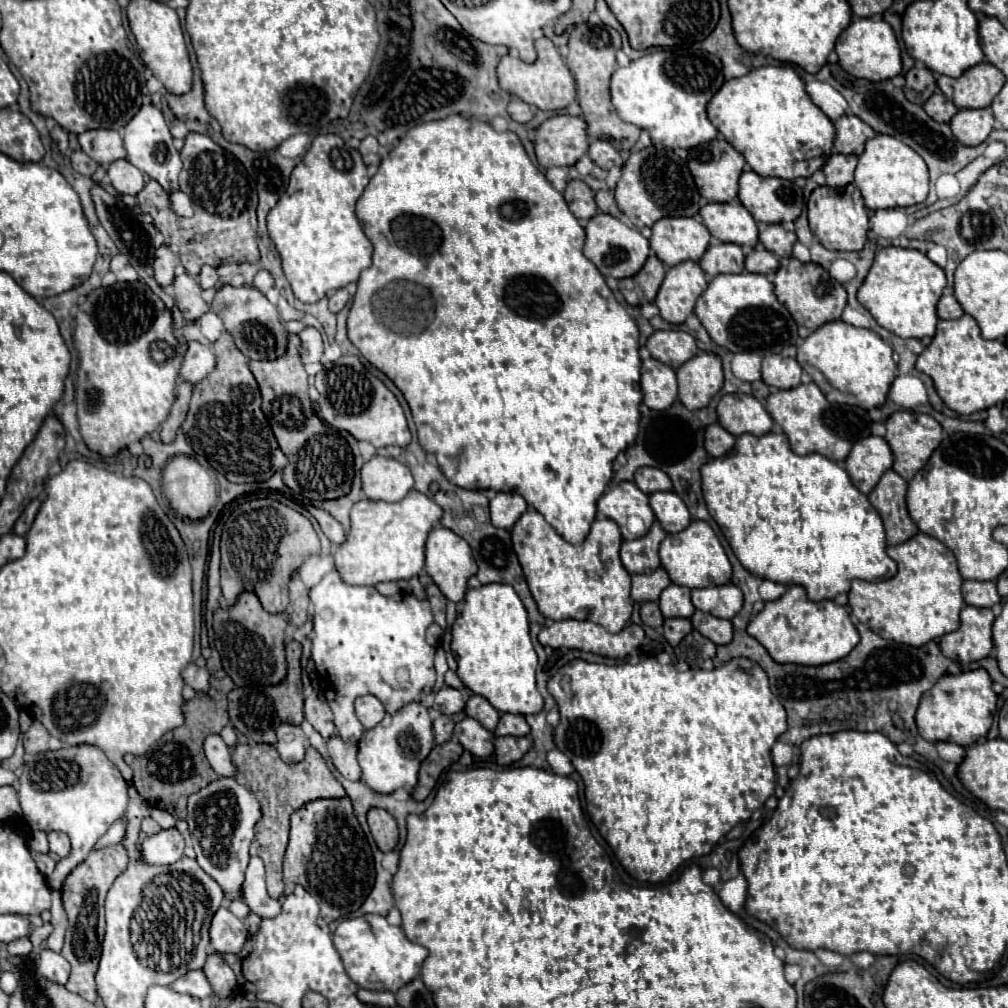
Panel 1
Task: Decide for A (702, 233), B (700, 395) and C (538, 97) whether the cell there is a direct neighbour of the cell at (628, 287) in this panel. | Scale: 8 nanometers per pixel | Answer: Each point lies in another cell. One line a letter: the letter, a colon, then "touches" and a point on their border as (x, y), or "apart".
A: touches (659, 258)
B: apart
C: apart

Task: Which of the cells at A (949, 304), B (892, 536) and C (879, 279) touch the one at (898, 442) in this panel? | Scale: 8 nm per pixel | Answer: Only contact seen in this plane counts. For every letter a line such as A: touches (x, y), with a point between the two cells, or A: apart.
A: apart
B: touches (899, 474)
C: apart

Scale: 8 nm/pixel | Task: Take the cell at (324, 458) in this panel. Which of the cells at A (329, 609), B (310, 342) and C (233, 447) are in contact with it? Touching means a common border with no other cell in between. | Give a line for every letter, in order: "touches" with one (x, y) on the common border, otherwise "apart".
A: apart
B: touches (298, 349)
C: touches (266, 416)

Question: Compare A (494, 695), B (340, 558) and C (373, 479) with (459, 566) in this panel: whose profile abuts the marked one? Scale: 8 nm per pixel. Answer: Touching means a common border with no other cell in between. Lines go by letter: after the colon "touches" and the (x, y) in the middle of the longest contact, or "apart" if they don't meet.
A: touches (463, 597)
B: touches (424, 547)
C: apart

